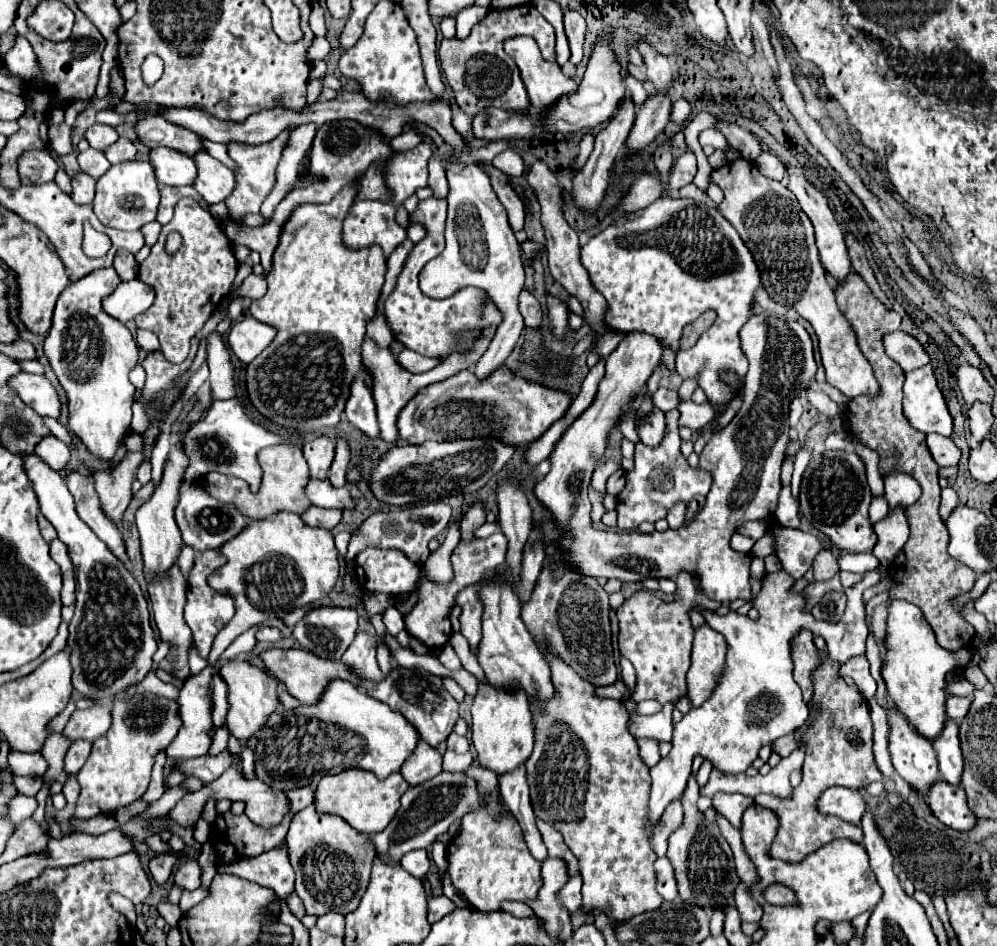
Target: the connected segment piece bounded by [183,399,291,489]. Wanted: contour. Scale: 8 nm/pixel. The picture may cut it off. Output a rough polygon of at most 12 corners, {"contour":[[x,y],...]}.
{"contour":[[239,399],[213,401],[183,437],[185,481],[211,471],[259,489],[257,453],[291,445]]}

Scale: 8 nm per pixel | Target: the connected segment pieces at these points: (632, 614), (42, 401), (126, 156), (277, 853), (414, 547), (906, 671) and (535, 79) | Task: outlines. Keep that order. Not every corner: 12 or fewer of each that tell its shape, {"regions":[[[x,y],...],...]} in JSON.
{"regions":[[[677,577],[673,603],[635,591],[617,609],[633,701],[685,695],[687,611],[721,603]],[[19,373],[11,387],[41,417],[61,417],[47,377]],[[121,137],[105,157],[111,165],[135,159],[135,147]],[[287,845],[221,871],[269,887],[295,891]],[[447,503],[375,513],[351,537],[365,547],[399,549],[417,565],[451,521]],[[893,601],[883,679],[913,731],[933,741],[945,675],[981,661],[947,653],[923,613]],[[531,37],[505,41],[543,117],[577,91],[555,61],[543,61]]]}

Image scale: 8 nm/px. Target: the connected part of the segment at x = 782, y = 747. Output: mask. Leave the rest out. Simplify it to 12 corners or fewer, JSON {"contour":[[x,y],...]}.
{"contour":[[793,737],[775,741],[773,751],[787,757],[797,741]]}

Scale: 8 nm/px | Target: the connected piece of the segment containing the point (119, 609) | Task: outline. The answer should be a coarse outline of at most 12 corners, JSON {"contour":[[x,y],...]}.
{"contour":[[25,469],[69,547],[73,687],[107,701],[151,671],[157,641],[125,565],[79,519],[61,475]]}

